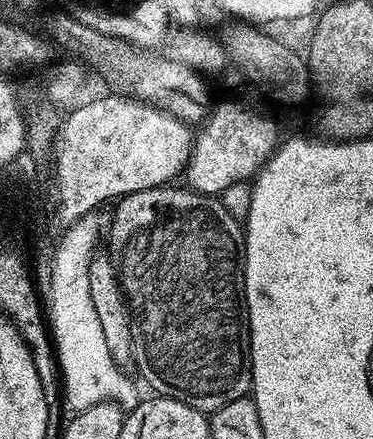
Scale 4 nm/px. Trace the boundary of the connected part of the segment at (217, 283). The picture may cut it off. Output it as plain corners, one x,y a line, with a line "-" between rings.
168,184
142,190
136,194
127,194
118,199
115,219
111,222
112,259
120,260
117,266
117,277
123,288
123,296
127,300
127,309
131,312
131,336
133,339
133,362
139,365
139,374
152,386
154,393
160,398
172,398
181,404
189,404
189,408
197,408
204,412
214,412
225,408
225,404
233,404
233,400
246,398
251,394
251,325
247,315
247,297
243,287
243,260
245,257
245,230
241,222
235,219
223,207
218,197
200,194
190,188
182,190
179,184

